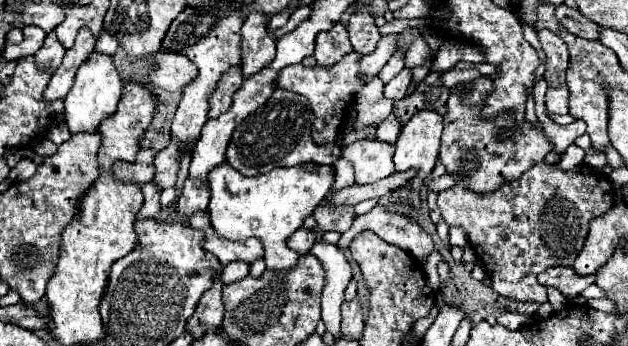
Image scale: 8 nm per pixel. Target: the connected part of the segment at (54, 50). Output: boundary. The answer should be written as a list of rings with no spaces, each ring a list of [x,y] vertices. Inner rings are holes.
[[[50,31],[50,33],[46,35],[44,45],[42,45],[40,51],[34,55],[34,59],[36,59],[38,67],[42,67],[42,69],[50,69],[50,67],[56,69],[56,67],[62,63],[64,53],[66,53],[66,49],[62,47],[62,43],[58,43],[58,37],[54,35],[54,31]]]

